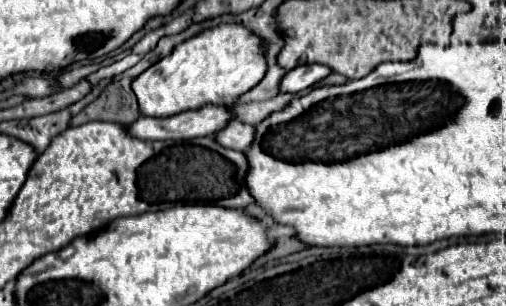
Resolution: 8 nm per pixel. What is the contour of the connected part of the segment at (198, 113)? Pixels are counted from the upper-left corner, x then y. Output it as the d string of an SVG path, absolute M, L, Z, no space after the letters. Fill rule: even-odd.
M203 106L169 118L141 116L129 126L129 132L141 140L191 140L223 130L233 118L229 106Z

